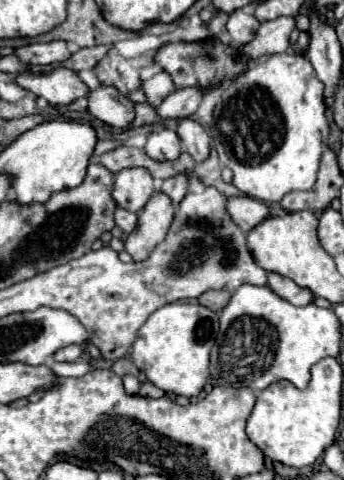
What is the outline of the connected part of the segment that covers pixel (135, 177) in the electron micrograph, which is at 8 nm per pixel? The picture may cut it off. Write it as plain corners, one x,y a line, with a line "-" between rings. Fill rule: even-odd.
125,168
115,174
113,198
125,210
139,212
153,192
153,176
147,172
147,168

